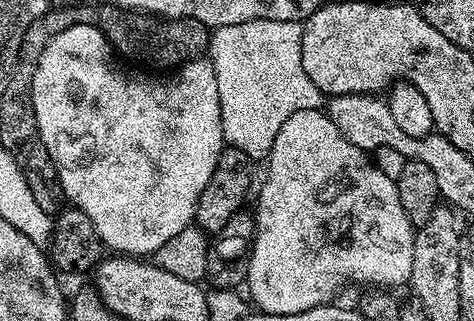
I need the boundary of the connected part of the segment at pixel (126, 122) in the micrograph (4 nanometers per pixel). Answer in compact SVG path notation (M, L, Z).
M70 26L66 30L62 30L50 43L42 50L40 57L34 61L36 69L34 70L34 78L32 79L32 97L34 98L34 114L38 122L38 130L42 142L46 146L46 150L52 155L52 161L56 164L56 171L60 174L60 189L64 191L64 199L69 205L78 210L82 210L82 214L86 214L86 218L90 218L90 222L94 226L94 230L98 234L98 238L104 244L105 249L111 250L116 254L125 256L135 256L137 258L148 258L158 251L162 246L166 246L166 242L170 242L170 238L174 238L174 234L178 234L184 228L189 227L195 221L196 207L198 206L198 198L202 198L202 190L206 190L206 182L210 182L210 174L214 174L214 166L218 166L218 158L222 154L222 150L226 147L224 143L224 135L222 134L222 110L220 109L220 99L218 98L218 78L214 74L214 66L211 59L201 58L191 60L188 64L182 64L171 74L144 74L148 76L131 76L128 72L123 72L116 63L117 57L112 51L112 43L98 30L94 30L94 26Z

